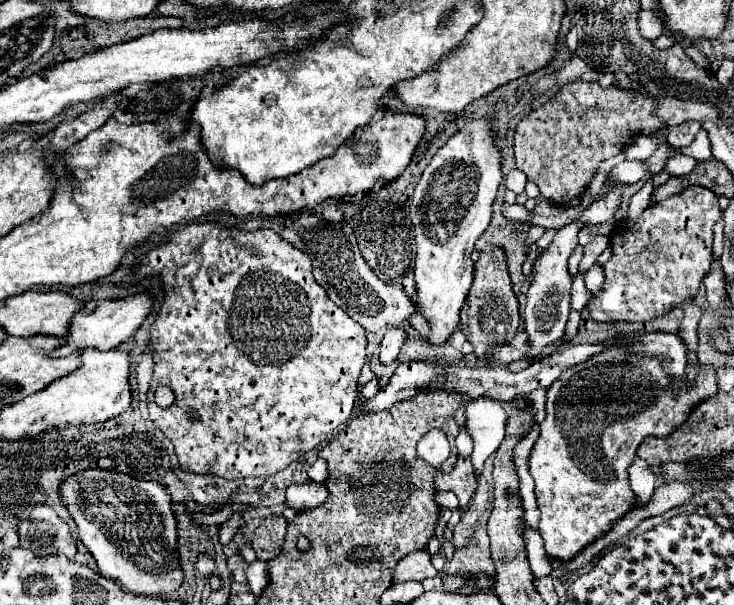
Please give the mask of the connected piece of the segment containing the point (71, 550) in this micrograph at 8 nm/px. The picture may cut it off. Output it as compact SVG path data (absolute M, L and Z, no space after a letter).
M36 505L28 519L18 521L20 547L26 547L38 555L64 553L68 559L76 555L76 539L70 525L62 521L50 505Z

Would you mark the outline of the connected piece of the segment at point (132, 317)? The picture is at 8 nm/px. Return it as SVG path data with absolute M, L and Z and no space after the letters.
M142 291L142 293L134 293L122 299L104 299L98 301L94 307L88 309L88 303L74 315L74 321L70 325L70 335L66 335L66 345L54 351L54 357L66 357L78 349L86 349L86 347L96 347L96 349L114 349L120 343L128 341L130 337L136 335L136 331L142 327L144 319L150 315L152 311L152 293L150 291Z

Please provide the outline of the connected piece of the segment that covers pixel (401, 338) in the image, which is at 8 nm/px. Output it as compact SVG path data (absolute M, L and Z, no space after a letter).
M400 325L392 327L380 343L380 361L382 363L392 363L398 357L398 353L400 353L402 345L406 343L406 339L408 339L408 333L406 333L404 327L400 327Z

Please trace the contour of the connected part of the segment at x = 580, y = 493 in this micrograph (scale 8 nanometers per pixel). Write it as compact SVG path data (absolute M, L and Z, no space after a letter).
M610 345L606 347L602 353L598 355L592 355L588 361L582 361L566 371L560 373L560 377L550 385L548 389L548 401L546 401L546 417L542 423L538 423L540 427L540 435L536 439L536 445L530 453L530 461L528 461L528 467L530 467L530 475L534 477L534 483L536 483L536 503L538 503L538 509L540 509L540 525L538 525L538 531L544 539L544 549L546 553L550 555L556 555L558 559L570 559L574 557L578 551L582 551L588 543L592 543L594 539L598 539L600 535L604 535L620 517L624 517L628 511L632 511L636 507L636 495L634 491L630 489L630 479L628 479L628 467L634 463L634 453L640 445L640 441L646 437L646 435L670 435L674 429L678 429L678 425L682 425L686 421L686 417L690 415L690 411L700 405L702 401L706 401L710 395L718 393L718 383L716 383L716 367L714 365L702 365L702 363L696 363L696 369L698 369L698 375L696 375L696 381L692 387L688 387L688 377L684 375L682 379L678 379L678 383L666 373L662 361L654 355L646 355L646 353L632 353L628 351L624 345Z

